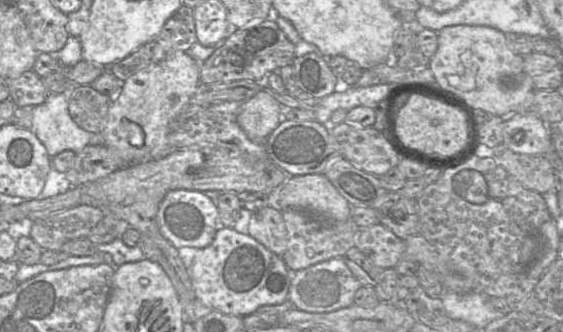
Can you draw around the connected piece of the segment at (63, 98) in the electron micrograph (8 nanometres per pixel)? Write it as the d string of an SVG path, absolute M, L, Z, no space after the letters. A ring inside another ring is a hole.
M70 90L64 93L49 93L45 102L31 108L32 131L44 145L48 155L52 158L63 151L80 152L89 145L91 133L81 129L71 119L68 110Z

